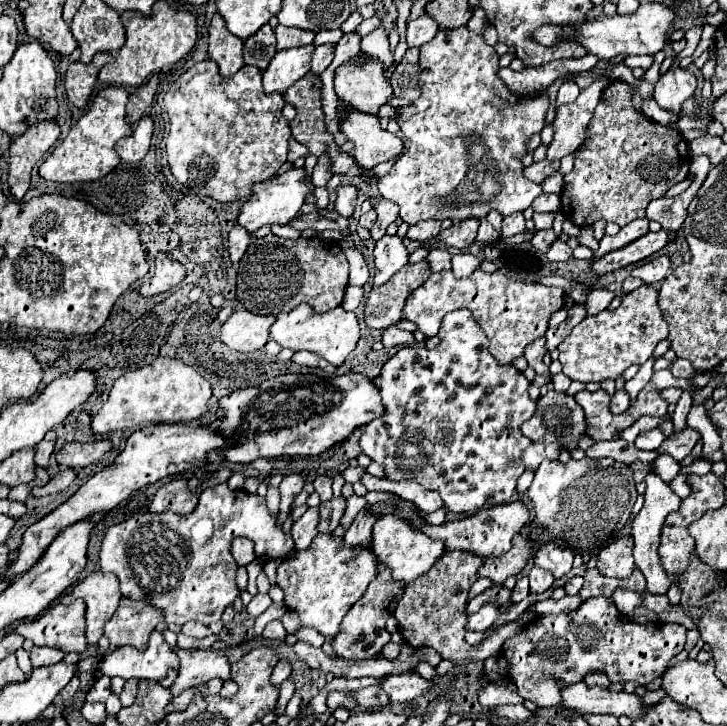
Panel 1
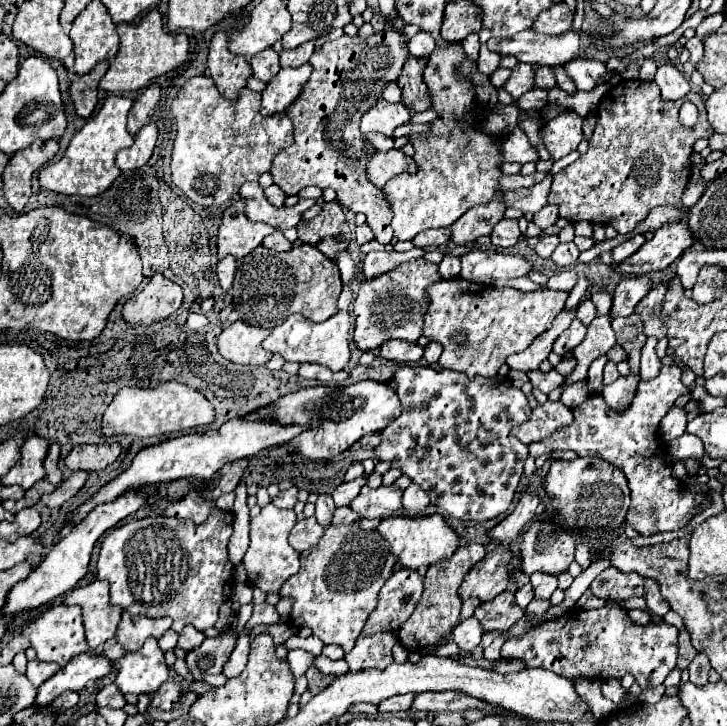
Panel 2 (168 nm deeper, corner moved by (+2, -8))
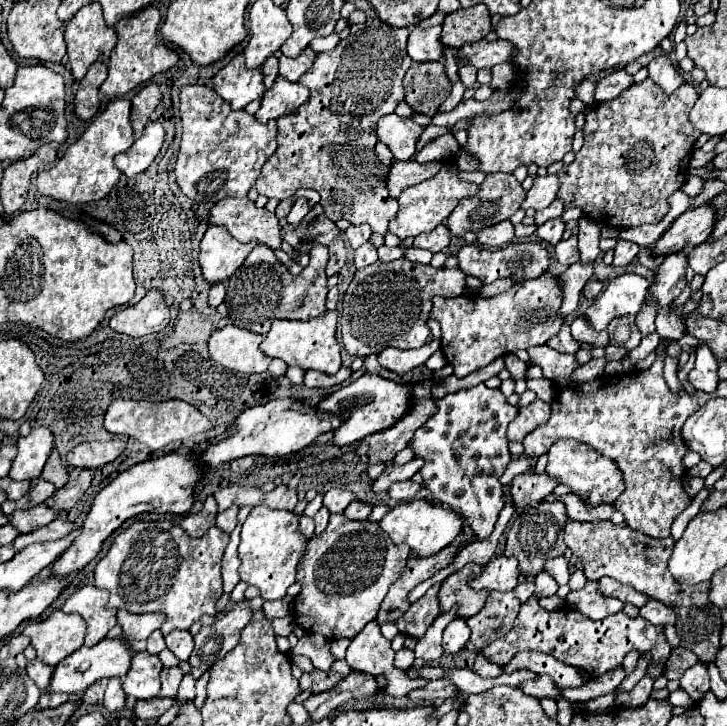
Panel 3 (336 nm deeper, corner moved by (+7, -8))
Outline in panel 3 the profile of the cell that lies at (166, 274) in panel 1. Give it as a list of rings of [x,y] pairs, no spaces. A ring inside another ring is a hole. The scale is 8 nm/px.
[[[151,289],[139,303],[119,309],[111,317],[111,329],[129,337],[159,333],[169,323],[169,307],[157,289]]]

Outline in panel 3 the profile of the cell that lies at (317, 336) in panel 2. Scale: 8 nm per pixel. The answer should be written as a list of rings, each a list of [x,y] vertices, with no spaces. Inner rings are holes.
[[[325,311],[313,321],[275,321],[261,343],[261,351],[271,359],[283,359],[287,365],[297,365],[305,371],[315,369],[331,375],[341,367],[341,349],[335,339],[335,327],[337,311]]]

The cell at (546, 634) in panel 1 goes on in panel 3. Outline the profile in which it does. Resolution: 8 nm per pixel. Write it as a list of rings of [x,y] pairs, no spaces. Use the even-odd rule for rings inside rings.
[[[537,595],[527,599],[521,605],[521,611],[515,619],[513,629],[505,637],[501,637],[501,639],[497,639],[497,641],[493,641],[481,649],[481,653],[489,661],[493,661],[497,665],[507,665],[517,651],[533,649],[533,651],[553,655],[561,663],[577,667],[579,671],[583,671],[589,677],[599,677],[607,671],[615,669],[617,665],[621,665],[623,657],[635,649],[639,653],[651,651],[653,663],[647,669],[647,673],[651,677],[657,679],[659,675],[663,675],[665,655],[671,653],[671,647],[663,635],[663,627],[655,627],[655,625],[647,623],[643,617],[631,619],[623,611],[609,615],[601,621],[593,621],[593,619],[587,619],[585,615],[581,615],[579,611],[571,609],[569,605],[561,607],[557,611],[545,611],[537,601],[539,601]]]

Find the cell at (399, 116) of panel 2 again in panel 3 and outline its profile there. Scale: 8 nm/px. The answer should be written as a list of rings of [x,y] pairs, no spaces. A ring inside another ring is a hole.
[[[395,113],[379,119],[377,135],[391,149],[397,161],[409,161],[417,151],[417,141],[423,133],[423,127],[411,119],[403,119]]]

